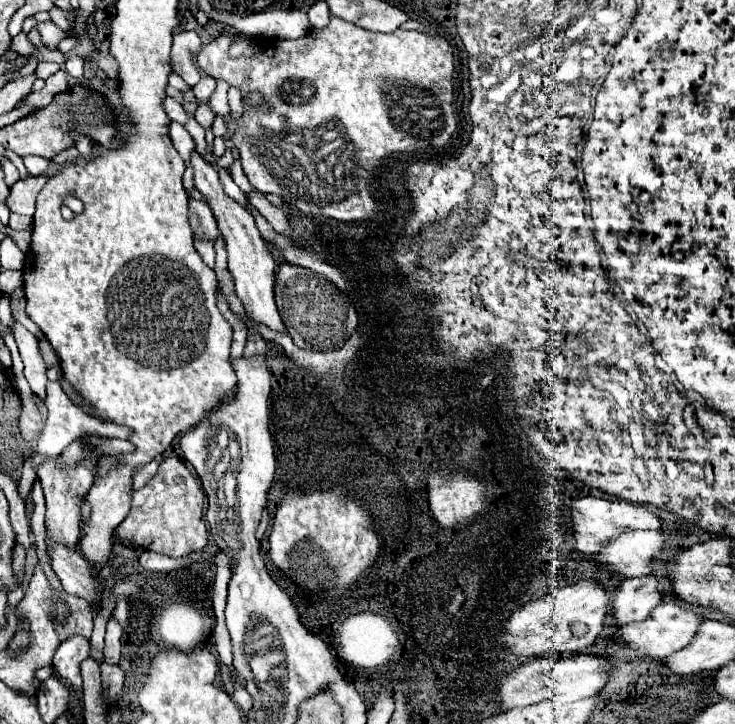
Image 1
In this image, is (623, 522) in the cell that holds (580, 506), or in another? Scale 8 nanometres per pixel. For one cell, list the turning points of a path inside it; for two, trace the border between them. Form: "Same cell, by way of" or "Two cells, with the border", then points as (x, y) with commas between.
Same cell, by way of (602, 514)

